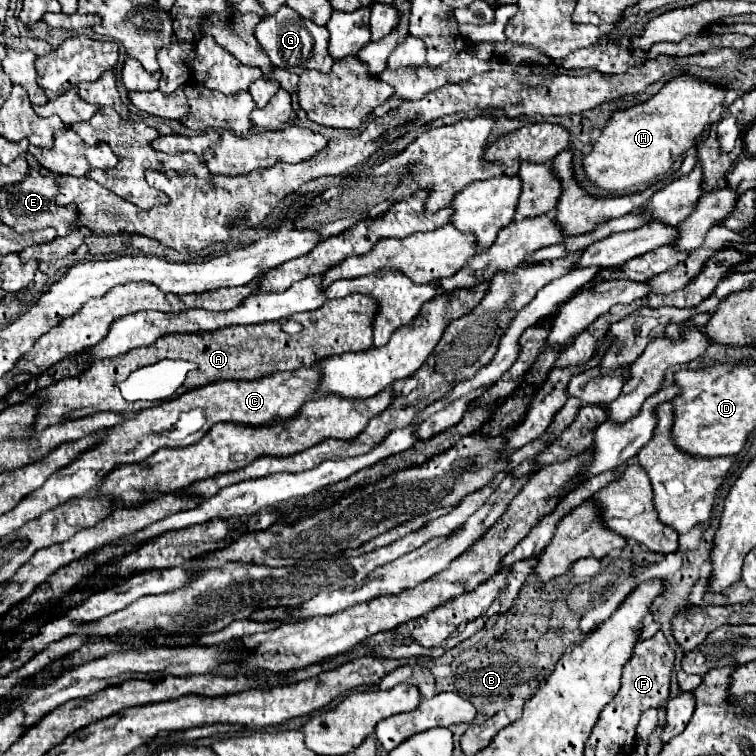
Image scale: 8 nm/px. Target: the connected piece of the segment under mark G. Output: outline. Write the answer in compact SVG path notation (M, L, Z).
M286 4L274 16L268 16L268 18L264 16L256 26L254 36L258 38L260 46L266 50L266 54L278 68L284 68L284 70L310 68L310 70L330 72L334 64L334 60L328 54L328 30L324 26L314 24L312 20L298 16Z

